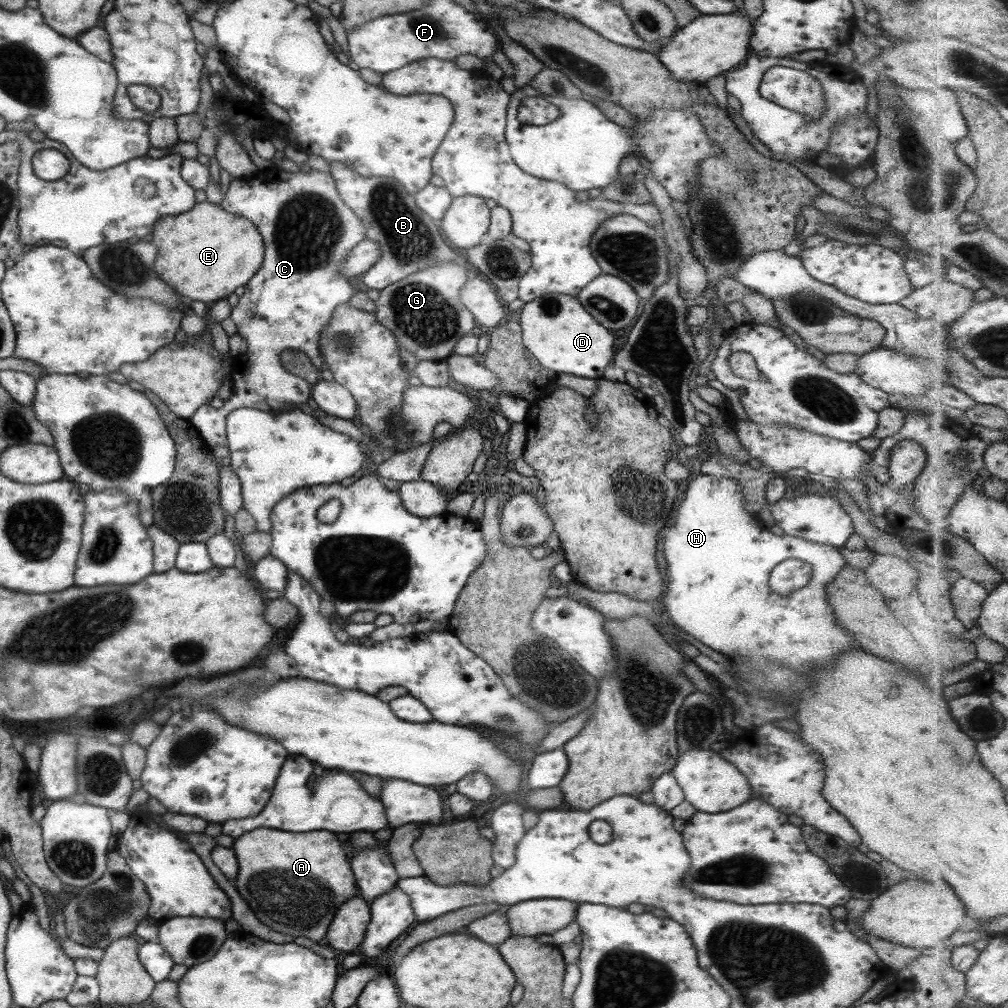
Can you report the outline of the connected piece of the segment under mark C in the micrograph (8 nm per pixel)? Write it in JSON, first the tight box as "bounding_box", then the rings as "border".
{"bounding_box":[189,168,365,470],"border":[[[280,168],[259,170],[251,178],[231,179],[219,206],[225,212],[241,216],[253,223],[259,231],[263,244],[263,261],[261,267],[245,284],[244,293],[231,307],[229,318],[236,326],[236,334],[247,342],[247,350],[239,354],[230,372],[231,395],[219,408],[205,404],[196,408],[189,424],[203,438],[211,450],[218,470],[230,464],[229,451],[225,434],[225,416],[239,408],[253,408],[271,415],[288,412],[288,407],[297,403],[310,403],[312,385],[297,376],[288,374],[280,364],[280,353],[283,350],[296,349],[303,352],[312,364],[321,370],[323,359],[318,350],[318,333],[331,319],[335,307],[347,303],[353,295],[349,278],[339,274],[339,265],[345,255],[351,252],[359,241],[365,238],[365,227],[354,212],[347,208],[335,188],[335,181],[330,173],[317,170],[290,173]]]}

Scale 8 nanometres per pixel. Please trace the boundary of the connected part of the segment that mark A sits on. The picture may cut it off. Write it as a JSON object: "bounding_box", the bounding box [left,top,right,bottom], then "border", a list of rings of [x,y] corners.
{"bounding_box":[231,828,358,942],"border":[[[269,828],[251,830],[238,836],[231,848],[236,857],[238,871],[233,880],[236,892],[241,894],[245,904],[257,916],[257,920],[267,928],[292,937],[305,936],[313,942],[325,938],[328,926],[339,906],[358,894],[352,870],[343,856],[341,844],[331,832],[275,832]]]}

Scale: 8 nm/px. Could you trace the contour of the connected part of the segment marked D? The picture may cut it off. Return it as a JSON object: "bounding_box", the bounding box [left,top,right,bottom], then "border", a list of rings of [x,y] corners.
{"bounding_box":[519,292,613,380],"border":[[[547,292],[521,307],[519,326],[522,344],[534,356],[536,363],[556,375],[599,380],[613,360],[612,332],[603,328],[579,304],[575,296]]]}

